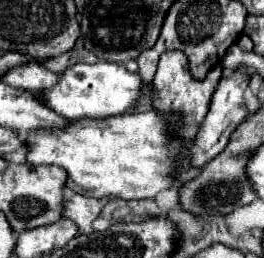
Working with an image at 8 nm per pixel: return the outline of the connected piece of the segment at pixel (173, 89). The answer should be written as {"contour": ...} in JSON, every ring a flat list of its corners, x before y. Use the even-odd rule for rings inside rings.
{"contour":[[169,50,169,52,161,54,157,74,153,78,155,88,159,88,159,100,155,100,153,108,161,110,161,112,179,112,183,116,183,130,179,132,179,136,183,136,181,146,185,146,185,142,189,142,197,134,199,124,205,120,205,114,209,110,209,100,213,96,213,90,215,90,219,78,221,78,221,72,223,72,223,68,217,64,207,72,205,80,195,80,189,72,187,56,183,52]]}

